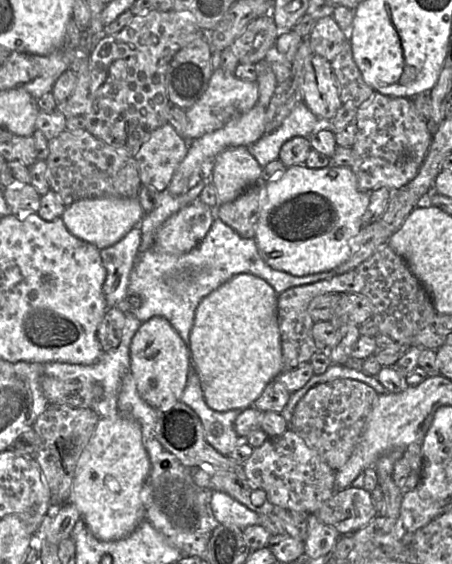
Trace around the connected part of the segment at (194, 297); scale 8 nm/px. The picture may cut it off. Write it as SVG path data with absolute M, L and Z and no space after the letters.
M215 217L203 240L186 253L170 254L155 245L138 253L129 277L130 312L142 323L154 316L166 318L189 346L195 311L200 301L232 277L242 273L264 279L278 295L289 288L308 285L336 275L333 270L298 277L276 270L260 256L255 238L241 237L220 218Z

